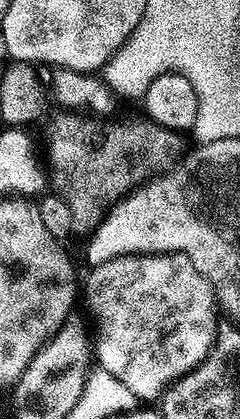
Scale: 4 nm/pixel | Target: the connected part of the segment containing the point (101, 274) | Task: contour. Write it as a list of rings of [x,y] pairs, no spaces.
[[[152,252],[150,256],[120,256],[114,260],[108,260],[107,262],[96,265],[91,272],[93,273],[91,273],[86,280],[84,277],[83,280],[83,304],[85,300],[86,306],[89,307],[90,313],[88,312],[88,315],[91,317],[91,328],[95,333],[96,363],[103,370],[107,370],[107,374],[119,378],[119,382],[123,382],[123,386],[127,386],[127,390],[131,390],[131,394],[135,394],[137,401],[160,401],[165,391],[167,391],[175,381],[179,378],[183,378],[191,370],[198,368],[213,348],[213,343],[217,341],[219,305],[217,303],[217,296],[213,293],[213,287],[209,285],[207,278],[203,278],[203,274],[199,274],[199,270],[195,270],[191,258],[187,258],[181,252]]]

